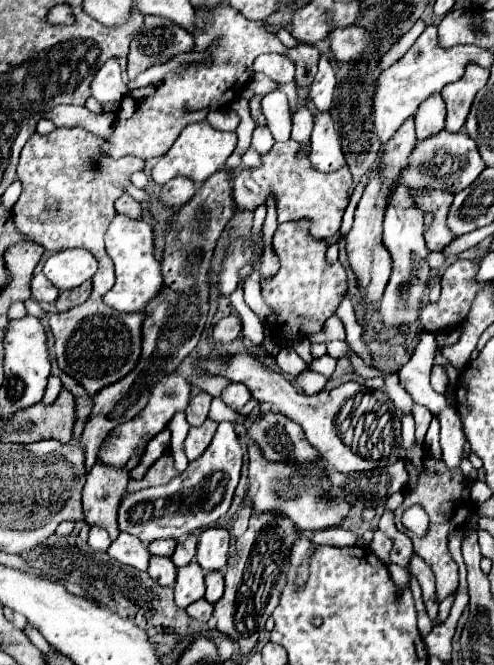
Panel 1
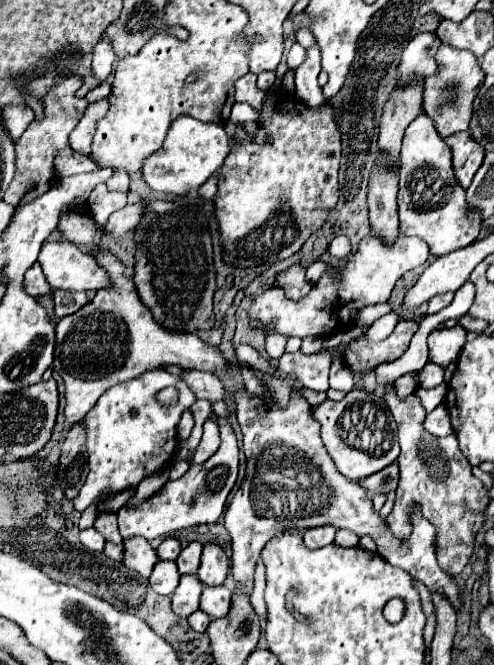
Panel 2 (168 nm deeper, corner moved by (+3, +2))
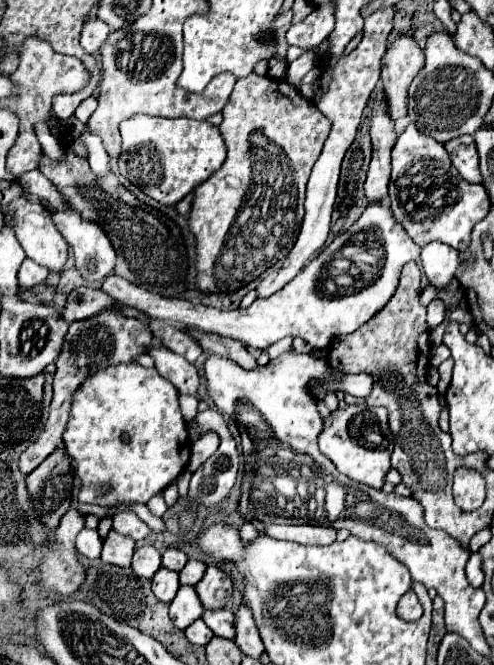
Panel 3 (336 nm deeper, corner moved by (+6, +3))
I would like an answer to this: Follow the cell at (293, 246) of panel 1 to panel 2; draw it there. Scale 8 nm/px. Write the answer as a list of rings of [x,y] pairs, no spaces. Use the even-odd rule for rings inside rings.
[[[293,264],[289,270],[279,274],[275,286],[283,288],[285,294],[291,296],[293,300],[299,300],[301,296],[305,296],[313,288],[313,284],[309,284],[305,280],[305,270],[303,270],[301,264]]]

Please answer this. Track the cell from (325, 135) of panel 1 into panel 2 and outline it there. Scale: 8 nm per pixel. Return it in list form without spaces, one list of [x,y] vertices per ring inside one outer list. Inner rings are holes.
[[[317,44],[307,48],[307,56],[303,64],[295,70],[295,94],[309,106],[325,104],[321,86],[317,84],[317,76],[321,72],[321,54]]]

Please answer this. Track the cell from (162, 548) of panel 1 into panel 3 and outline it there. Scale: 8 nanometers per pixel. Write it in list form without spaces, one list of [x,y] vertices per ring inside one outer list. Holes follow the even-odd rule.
[[[168,547],[164,553],[162,553],[162,565],[166,569],[172,569],[172,571],[180,571],[184,565],[186,565],[186,553],[176,549],[176,547]]]

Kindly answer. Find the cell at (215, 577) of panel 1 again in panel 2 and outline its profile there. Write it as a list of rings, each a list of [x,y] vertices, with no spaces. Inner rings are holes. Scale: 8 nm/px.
[[[215,586],[203,588],[203,596],[201,596],[201,610],[211,618],[211,620],[219,620],[221,616],[227,616],[229,608],[231,608],[231,588],[229,586]]]

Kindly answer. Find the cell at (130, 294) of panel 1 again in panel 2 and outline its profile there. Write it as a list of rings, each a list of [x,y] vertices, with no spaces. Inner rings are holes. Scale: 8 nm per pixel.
[[[97,184],[97,188],[89,196],[91,216],[99,226],[103,226],[111,212],[115,212],[117,208],[123,208],[123,202],[127,202],[125,198],[127,198],[127,192],[115,192],[115,190],[111,192],[105,184]]]

